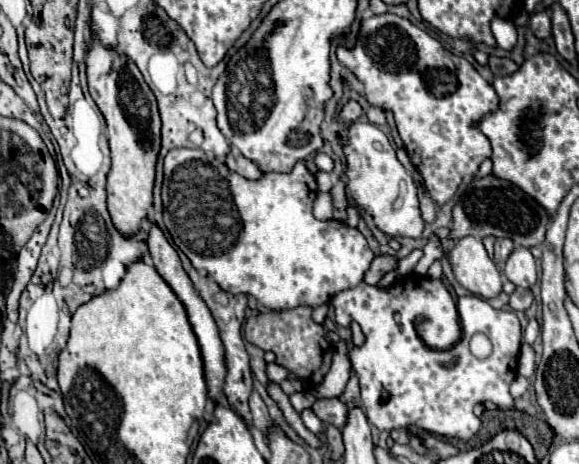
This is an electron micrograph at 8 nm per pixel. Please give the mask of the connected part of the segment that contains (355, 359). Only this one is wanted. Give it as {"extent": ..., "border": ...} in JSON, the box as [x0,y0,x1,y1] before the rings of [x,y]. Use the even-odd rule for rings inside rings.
{"extent":[329,275,521,441],"border":[[[405,275],[387,289],[359,283],[353,289],[333,295],[329,305],[335,311],[337,325],[347,327],[351,321],[357,321],[365,335],[363,345],[349,349],[349,361],[359,377],[361,403],[371,425],[379,431],[409,431],[415,427],[435,435],[469,441],[479,431],[479,417],[473,413],[477,403],[493,401],[501,409],[513,407],[509,385],[517,377],[521,323],[513,311],[493,309],[485,299],[477,299],[477,295],[459,297],[457,311],[463,327],[459,343],[445,351],[429,349],[415,331],[417,293],[427,297],[429,287],[443,287],[443,281]],[[475,333],[487,335],[493,343],[493,353],[485,359],[477,359],[469,353],[469,339]]]}

